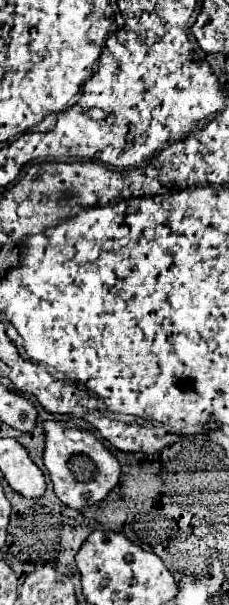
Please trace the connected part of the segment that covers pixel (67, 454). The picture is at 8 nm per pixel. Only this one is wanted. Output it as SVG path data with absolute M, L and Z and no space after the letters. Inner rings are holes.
M46 421L46 451L44 451L44 465L50 473L54 483L54 493L62 503L72 509L84 509L98 501L102 501L118 483L120 479L120 463L118 459L88 431L80 431L80 439L72 439L68 429L64 429L56 421Z

